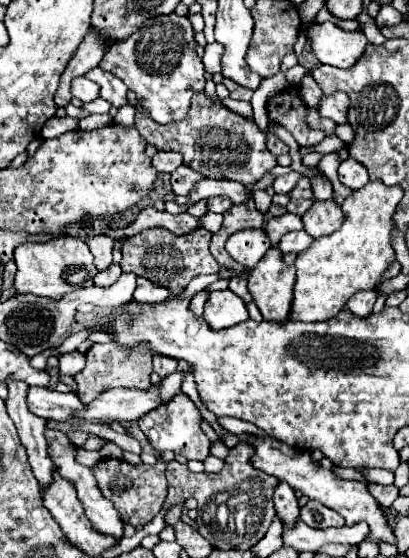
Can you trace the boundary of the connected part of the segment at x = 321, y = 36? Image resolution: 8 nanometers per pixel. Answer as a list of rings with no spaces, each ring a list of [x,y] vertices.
[[[317,23],[309,33],[309,43],[317,59],[325,65],[349,69],[355,65],[367,49],[367,37],[363,31],[345,31],[335,23]]]

